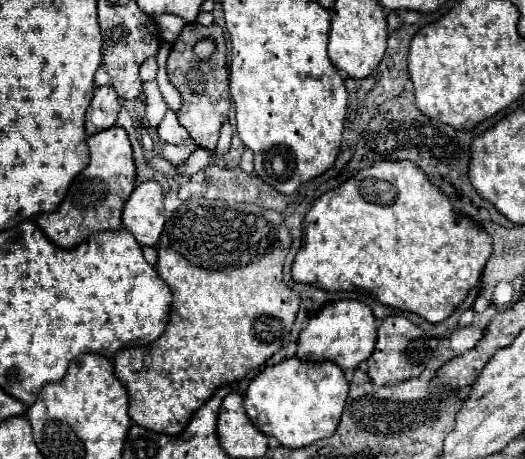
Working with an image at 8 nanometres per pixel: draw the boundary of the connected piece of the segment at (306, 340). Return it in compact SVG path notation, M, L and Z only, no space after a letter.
M338 300L326 304L300 332L296 356L304 362L332 360L342 370L348 370L358 368L358 364L364 362L374 352L374 344L376 344L376 318L370 306L360 300Z

